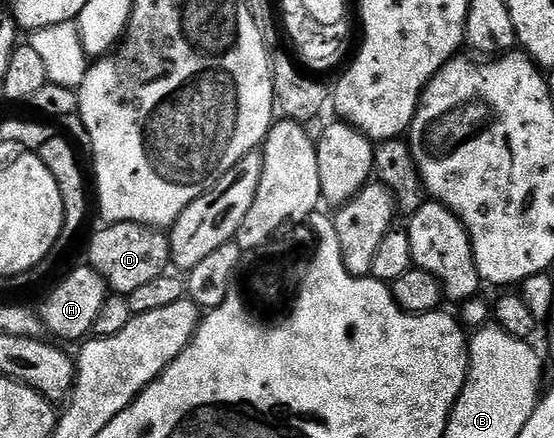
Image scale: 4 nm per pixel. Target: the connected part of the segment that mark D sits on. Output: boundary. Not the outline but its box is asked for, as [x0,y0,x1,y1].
[87,223,171,297]

